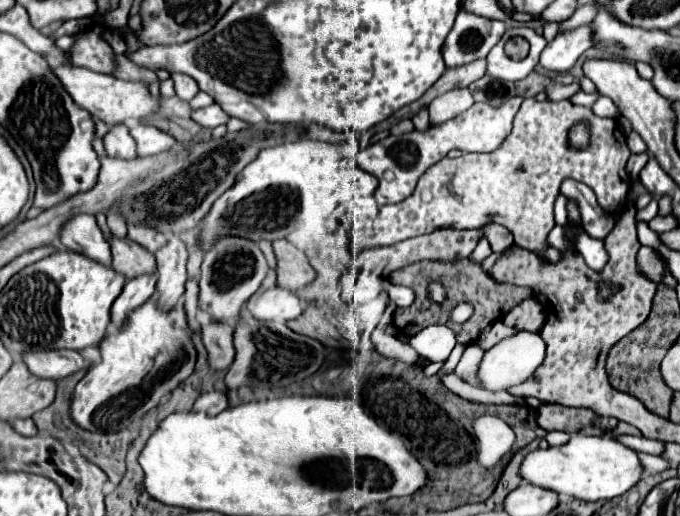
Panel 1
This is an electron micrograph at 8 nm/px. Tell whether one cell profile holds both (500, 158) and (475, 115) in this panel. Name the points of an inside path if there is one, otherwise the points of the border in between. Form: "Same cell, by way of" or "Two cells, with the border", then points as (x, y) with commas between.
Two cells, with the border (463, 153), (488, 153), (499, 148), (504, 138), (507, 138), (508, 134), (512, 131), (514, 116), (518, 113), (525, 98)

